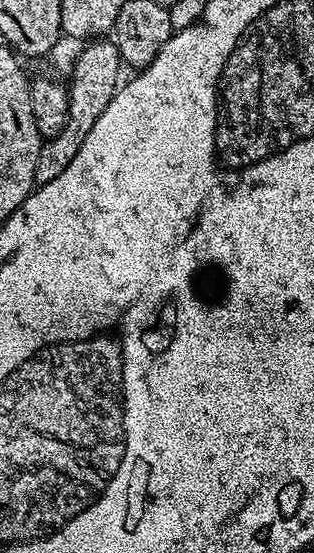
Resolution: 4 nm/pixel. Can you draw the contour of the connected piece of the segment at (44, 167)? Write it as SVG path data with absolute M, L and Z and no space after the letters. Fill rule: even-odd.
M93 40L81 50L81 55L73 62L73 79L67 82L69 92L69 113L65 120L65 127L51 139L42 141L39 160L35 160L35 183L55 180L71 164L75 152L87 140L87 132L95 128L95 120L103 116L103 108L111 104L113 95L118 89L117 73L123 70L121 53L117 51L116 41ZM109 41L109 42L105 42Z

